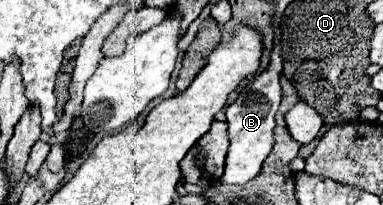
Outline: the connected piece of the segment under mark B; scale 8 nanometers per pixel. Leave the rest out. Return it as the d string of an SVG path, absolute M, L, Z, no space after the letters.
M277 48L271 54L271 64L265 72L255 76L245 90L239 94L237 102L227 106L227 124L229 124L229 154L225 160L225 174L221 180L225 184L247 184L253 180L259 170L263 160L269 156L273 148L273 128L275 128L275 112L281 102L281 86L279 86L279 76L283 70L283 58Z

